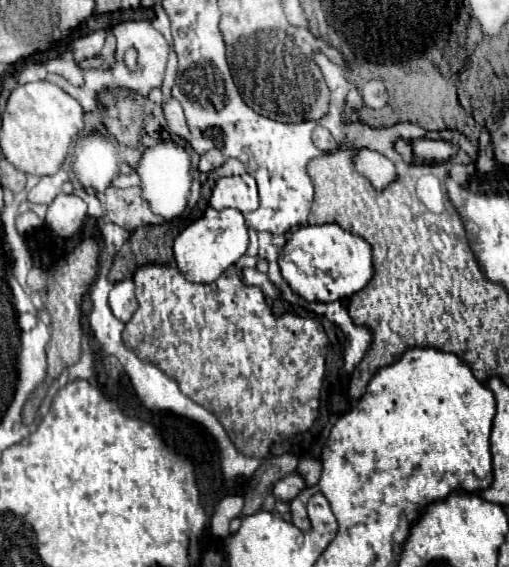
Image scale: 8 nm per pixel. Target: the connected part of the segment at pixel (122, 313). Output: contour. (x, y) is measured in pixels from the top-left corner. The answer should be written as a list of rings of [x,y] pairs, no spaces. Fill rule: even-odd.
[[[131,279],[115,283],[115,287],[109,293],[109,305],[119,321],[127,323],[133,317],[137,309],[137,299],[135,299],[135,285]]]

